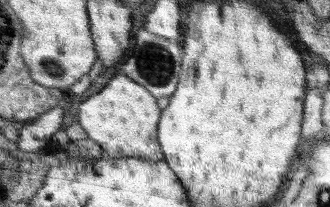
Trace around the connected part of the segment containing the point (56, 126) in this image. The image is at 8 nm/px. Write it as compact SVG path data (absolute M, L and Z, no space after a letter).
M64 101L50 111L42 114L26 123L24 129L20 131L17 146L20 151L32 152L47 146L54 132L60 130L62 119L64 119Z

